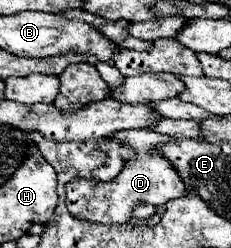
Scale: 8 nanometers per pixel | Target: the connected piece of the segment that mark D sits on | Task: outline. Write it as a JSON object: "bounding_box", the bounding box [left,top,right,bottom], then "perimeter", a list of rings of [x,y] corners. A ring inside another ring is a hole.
{"bounding_box":[66,130,186,224],"perimeter":[[[126,130],[126,132],[116,132],[116,136],[112,138],[134,146],[138,152],[138,158],[134,162],[128,162],[126,168],[123,168],[122,172],[110,182],[98,182],[80,177],[75,177],[68,182],[66,205],[71,214],[84,220],[100,222],[100,224],[118,224],[118,222],[128,222],[132,218],[134,208],[140,204],[164,206],[168,200],[184,196],[186,190],[178,172],[174,172],[174,168],[166,164],[166,158],[158,156],[152,150],[156,144],[170,142],[172,140],[170,136],[150,132],[150,130]]]}

